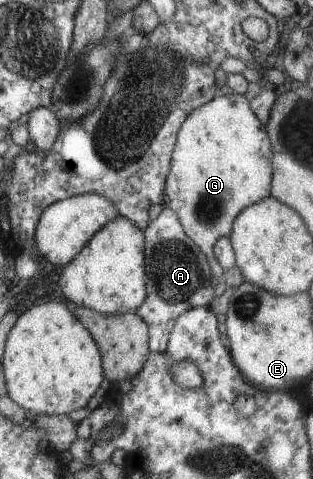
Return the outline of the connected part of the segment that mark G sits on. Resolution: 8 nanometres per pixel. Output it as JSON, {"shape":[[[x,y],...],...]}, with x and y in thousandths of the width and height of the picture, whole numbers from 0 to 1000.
{"shape":[[[693,194],[674,209],[620,225],[572,265],[521,401],[591,489],[658,534],[677,578],[700,578],[716,566],[681,526],[687,503],[728,493],[748,451],[776,432],[863,407],[872,322],[850,267],[821,251],[776,198]]]}

